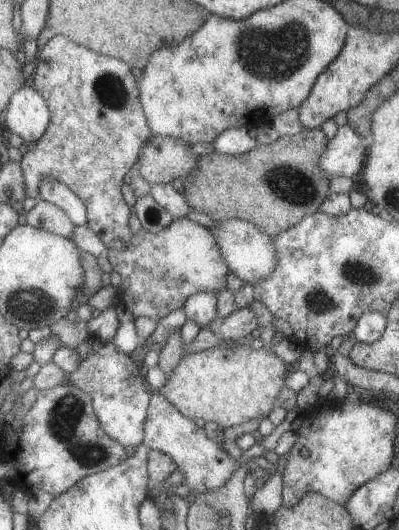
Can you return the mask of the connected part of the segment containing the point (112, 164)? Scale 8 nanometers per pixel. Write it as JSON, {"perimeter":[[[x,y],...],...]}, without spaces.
{"perimeter":[[[63,35],[50,38],[43,48],[39,48],[37,59],[38,66],[30,84],[44,96],[51,118],[43,136],[36,142],[37,148],[23,155],[20,162],[26,190],[30,195],[37,195],[41,179],[55,179],[66,184],[85,203],[88,210],[87,225],[101,238],[106,248],[125,250],[132,243],[134,233],[129,222],[131,210],[123,199],[121,186],[125,174],[138,162],[142,147],[153,137],[140,101],[139,82],[124,60],[89,50]]]}

